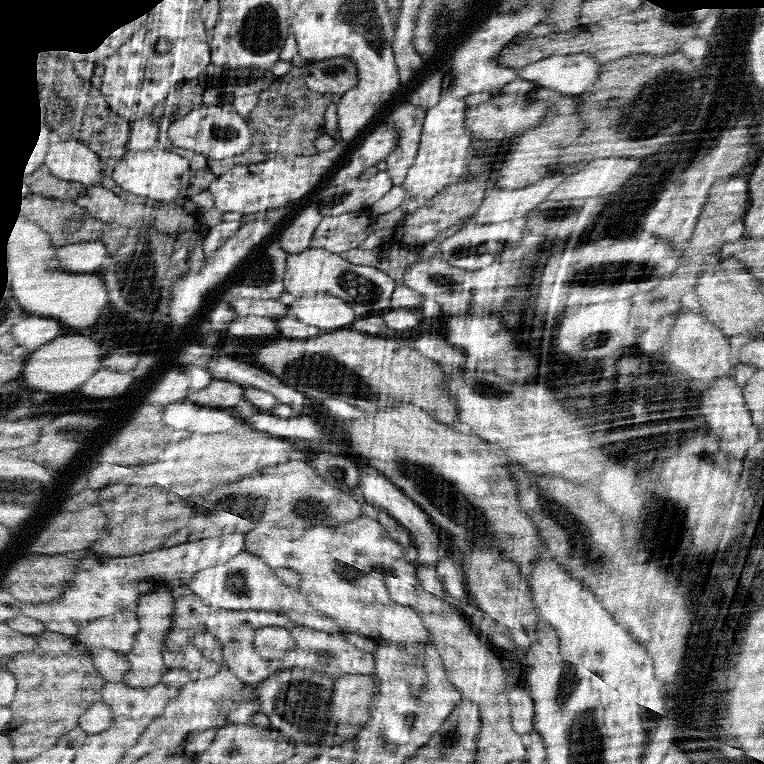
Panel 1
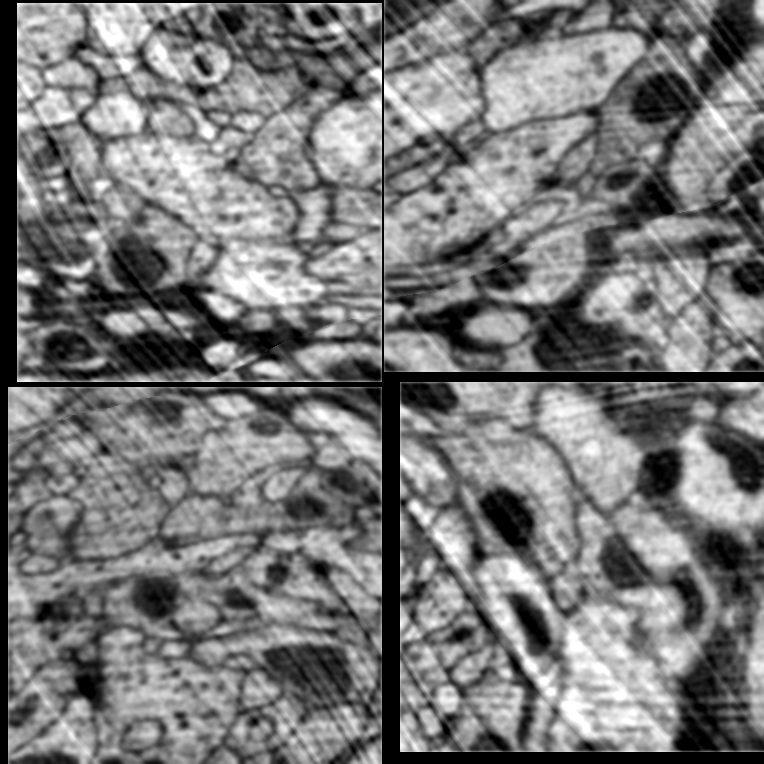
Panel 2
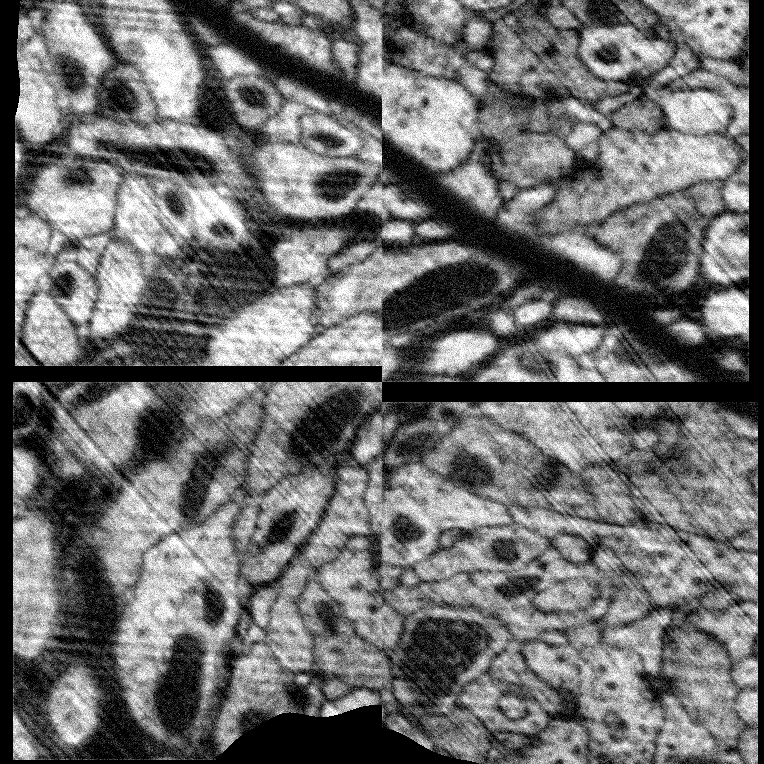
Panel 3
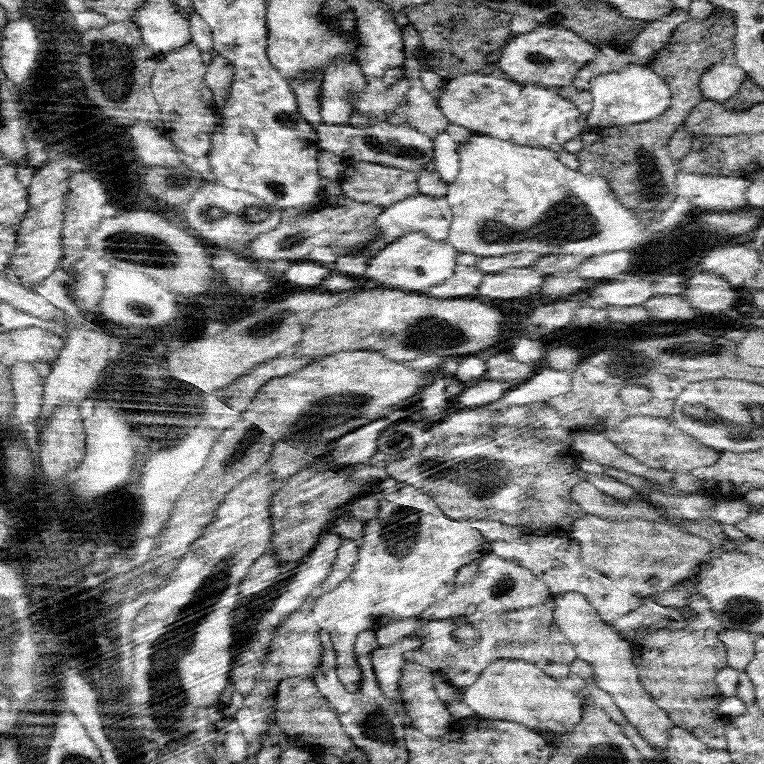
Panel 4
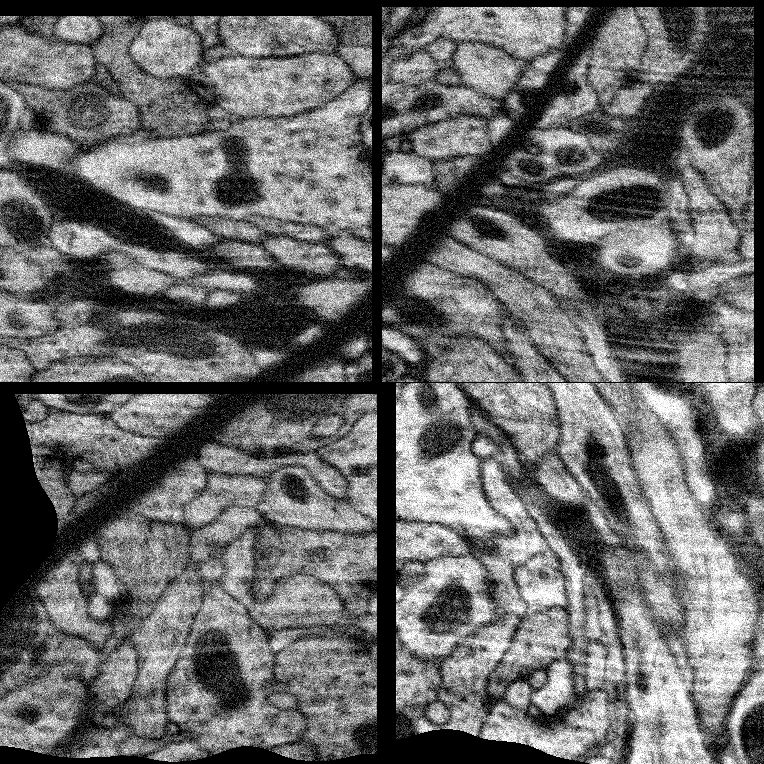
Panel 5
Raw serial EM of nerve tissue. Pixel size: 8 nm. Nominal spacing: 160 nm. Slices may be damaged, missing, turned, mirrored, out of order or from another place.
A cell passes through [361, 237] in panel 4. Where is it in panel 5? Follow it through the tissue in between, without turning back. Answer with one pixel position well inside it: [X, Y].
[408, 167]

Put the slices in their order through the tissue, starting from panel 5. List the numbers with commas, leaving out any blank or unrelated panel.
5, 4, 1, 3, 2

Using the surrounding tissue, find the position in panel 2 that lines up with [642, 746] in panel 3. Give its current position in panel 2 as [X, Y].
[108, 760]

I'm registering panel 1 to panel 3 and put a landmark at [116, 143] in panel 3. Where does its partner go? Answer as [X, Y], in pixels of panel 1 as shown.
[729, 256]

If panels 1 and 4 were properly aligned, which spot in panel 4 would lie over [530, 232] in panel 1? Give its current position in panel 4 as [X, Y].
[184, 202]

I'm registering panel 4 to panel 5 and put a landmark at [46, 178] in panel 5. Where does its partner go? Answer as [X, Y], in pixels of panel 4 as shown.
[754, 213]

